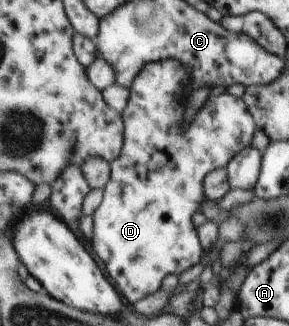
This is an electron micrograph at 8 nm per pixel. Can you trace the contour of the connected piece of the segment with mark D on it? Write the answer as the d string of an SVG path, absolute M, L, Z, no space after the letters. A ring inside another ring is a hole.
M174 60L158 61L158 63L148 64L140 75L134 79L133 86L129 89L130 97L128 99L127 107L121 113L124 123L122 151L117 159L114 159L114 161L109 163L110 180L102 190L102 203L100 203L100 206L92 215L94 221L93 236L91 239L88 238L91 242L92 251L94 251L100 258L100 261L104 263L108 277L114 281L116 289L120 291L121 296L127 301L128 306L132 306L136 301L140 301L140 299L149 297L152 293L157 293L161 290L161 285L168 275L181 275L182 272L190 269L202 260L205 251L203 250L202 245L200 245L196 227L194 223L192 223L194 213L200 210L202 201L206 199L202 189L202 181L210 171L226 168L230 164L230 161L236 156L236 153L240 153L242 149L251 146L254 131L257 130L256 123L252 118L252 115L248 113L248 109L243 99L228 94L218 96L217 98L208 98L204 105L202 105L202 108L196 113L194 119L192 119L188 125L184 125L185 103L187 97L190 95L184 93L184 85L186 85L186 83L188 83L188 69L184 69L184 65L180 65L180 61Z

